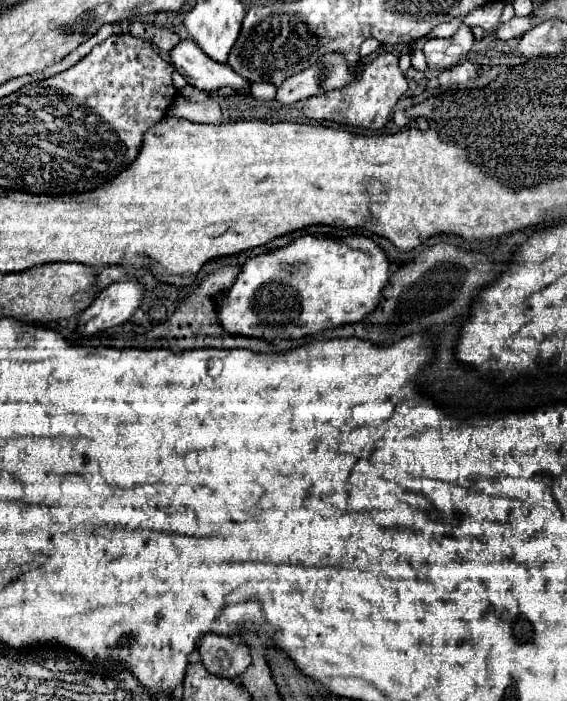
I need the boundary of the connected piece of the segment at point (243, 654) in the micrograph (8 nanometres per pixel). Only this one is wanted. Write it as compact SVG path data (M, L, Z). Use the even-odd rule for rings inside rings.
M208 633L200 641L200 657L204 667L220 677L238 679L250 665L250 649L244 641Z

